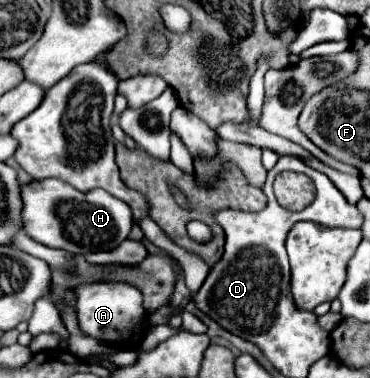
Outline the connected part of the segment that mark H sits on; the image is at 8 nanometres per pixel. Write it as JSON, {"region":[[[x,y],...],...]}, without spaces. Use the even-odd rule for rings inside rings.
{"region":[[[56,178],[32,180],[20,186],[22,196],[22,230],[36,242],[48,248],[62,248],[72,254],[86,254],[98,250],[112,250],[126,240],[132,228],[132,210],[126,202],[110,196],[106,190],[78,192],[70,184]],[[58,204],[60,214],[58,214]]]}

